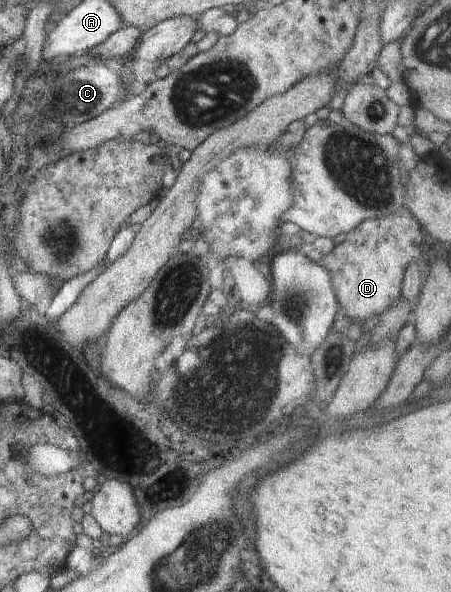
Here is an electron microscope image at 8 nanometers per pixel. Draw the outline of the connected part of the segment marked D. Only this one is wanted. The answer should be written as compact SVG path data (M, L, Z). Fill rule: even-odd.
M403 206L388 217L362 221L346 233L343 243L321 259L320 264L332 275L334 295L340 308L346 309L354 322L362 323L373 315L380 315L400 299L406 269L421 251L423 229L416 217Z

